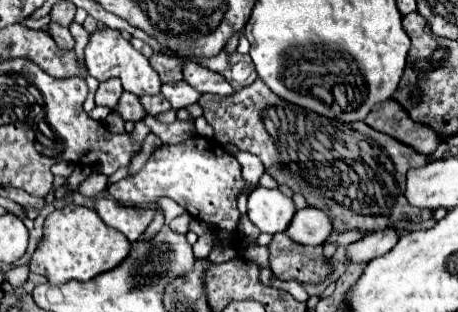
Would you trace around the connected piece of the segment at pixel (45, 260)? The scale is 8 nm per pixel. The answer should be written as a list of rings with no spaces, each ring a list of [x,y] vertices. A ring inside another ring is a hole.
[[[67,203],[47,215],[43,225],[43,237],[29,261],[31,273],[39,273],[49,279],[49,283],[59,285],[69,279],[89,281],[95,275],[109,271],[129,253],[129,241],[119,231],[107,227],[101,217],[89,209],[75,203]]]

